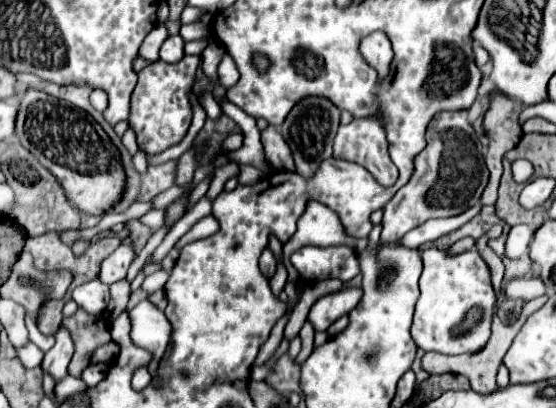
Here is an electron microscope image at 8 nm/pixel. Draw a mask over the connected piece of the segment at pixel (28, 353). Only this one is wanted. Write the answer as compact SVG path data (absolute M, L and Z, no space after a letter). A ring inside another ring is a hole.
M33 343L25 345L25 347L17 349L17 355L19 355L19 359L21 359L21 363L23 363L25 367L29 367L29 369L41 367L41 361L43 361L43 351L41 351L37 345L33 345Z

